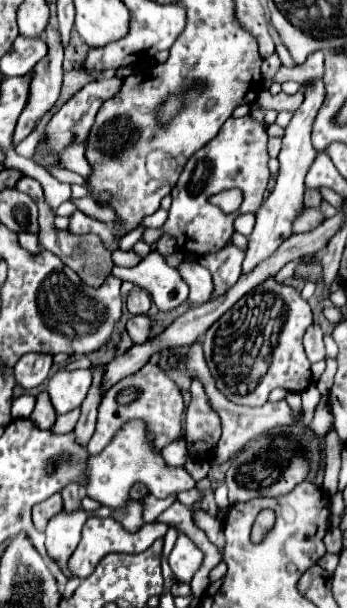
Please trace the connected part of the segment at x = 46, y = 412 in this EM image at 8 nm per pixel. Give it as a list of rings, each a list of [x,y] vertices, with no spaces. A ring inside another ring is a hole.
[[[43,390],[43,392],[37,396],[37,404],[35,404],[35,410],[31,412],[29,420],[31,420],[39,430],[49,430],[49,428],[55,424],[55,418],[57,418],[57,412],[55,412],[55,408],[51,406],[49,394]]]

